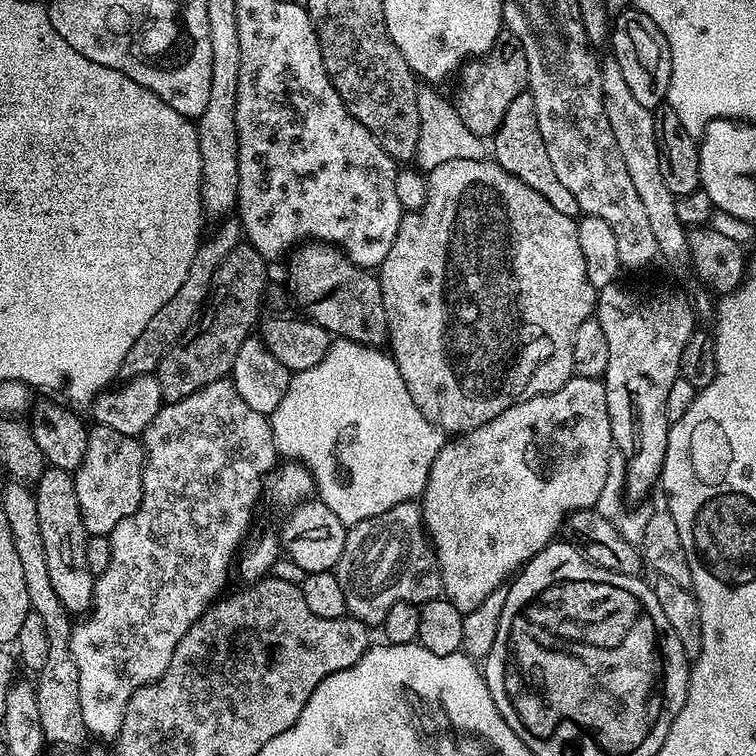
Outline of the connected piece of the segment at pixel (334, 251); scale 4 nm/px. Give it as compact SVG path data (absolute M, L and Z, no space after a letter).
M310 240L292 249L287 257L288 288L307 319L341 340L380 348L388 343L388 315L380 277L358 266L344 249L324 240Z

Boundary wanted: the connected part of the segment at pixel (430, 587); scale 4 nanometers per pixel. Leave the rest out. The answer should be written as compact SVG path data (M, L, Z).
M406 500L348 528L344 549L334 569L338 582L342 582L342 594L346 594L348 615L369 626L383 625L386 614L394 602L410 602L424 605L441 595L444 583L440 577L440 562L432 547L424 526L424 514L416 500Z

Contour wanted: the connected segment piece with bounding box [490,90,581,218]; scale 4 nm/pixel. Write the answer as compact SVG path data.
M526 90L518 94L514 102L510 102L506 118L502 118L495 136L491 137L490 152L496 163L502 166L502 170L514 174L514 178L538 190L538 194L542 194L542 198L546 198L546 202L550 202L554 210L573 218L581 215L574 194L570 194L570 190L566 190L566 186L558 182L558 174L554 174L554 166L550 166L550 154L546 154L546 142L542 142L542 130L538 130L538 113L531 92Z

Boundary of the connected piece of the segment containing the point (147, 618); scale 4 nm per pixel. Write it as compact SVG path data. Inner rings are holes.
M225 378L218 382L210 382L202 390L190 394L173 404L165 403L161 407L160 413L150 422L150 426L145 430L142 437L144 446L144 473L142 474L142 502L130 518L122 518L118 526L108 536L110 542L110 566L101 576L95 577L96 585L92 595L92 607L83 617L84 620L75 625L70 638L70 650L74 654L74 662L78 662L78 698L82 702L82 722L89 733L96 736L108 736L115 738L120 732L122 718L130 698L142 686L153 684L170 666L174 658L174 650L178 642L190 630L190 626L204 613L204 609L209 607L221 595L220 587L228 580L228 571L233 571L234 561L241 551L244 539L248 536L248 531L252 528L252 515L256 512L256 503L260 500L260 492L265 491L266 477L273 471L272 468L278 461L276 443L272 433L272 425L269 417L263 412L254 410L246 404L242 394L232 385L231 379Z

